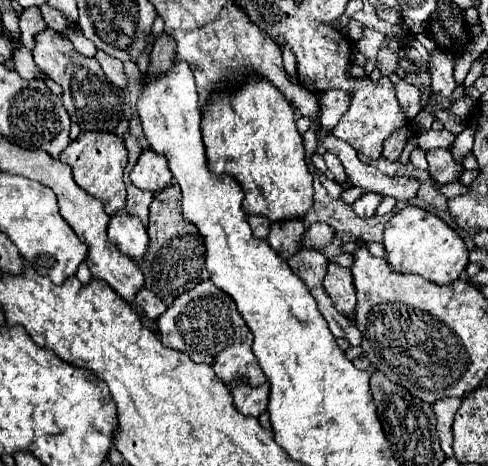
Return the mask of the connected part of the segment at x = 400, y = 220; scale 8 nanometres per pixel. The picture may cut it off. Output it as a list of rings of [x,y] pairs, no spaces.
[[[406,206],[386,222],[382,244],[392,272],[418,274],[438,286],[458,280],[468,264],[468,248],[462,238],[444,220],[416,206]]]

